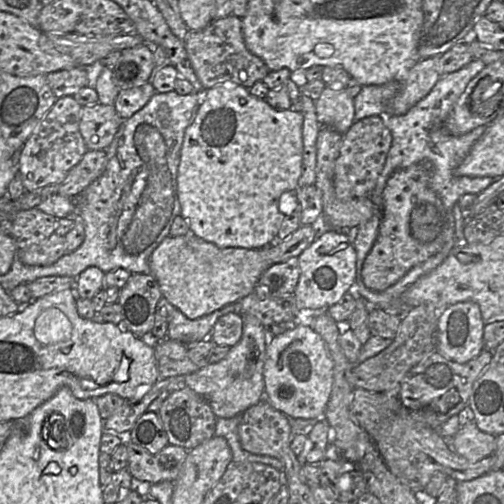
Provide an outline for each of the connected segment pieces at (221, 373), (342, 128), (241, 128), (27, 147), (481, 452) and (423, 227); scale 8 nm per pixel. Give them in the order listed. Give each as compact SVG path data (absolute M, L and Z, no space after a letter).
M253 315L243 316L243 333L240 341L231 347L225 358L206 364L200 370L185 376L185 387L202 396L217 418L232 418L245 412L263 399L265 391L264 363L268 330Z
M326 86L316 101L317 119L322 126L345 134L355 122L354 98L345 87Z
M218 85L205 90L191 124L187 127L181 148L178 167L177 186L180 202L180 216L183 217L191 232L218 248L242 247L259 249L277 241L277 233L284 214L279 210L280 197L284 192L295 192L303 172L303 115L296 109L276 110L265 99L250 94L249 89L240 85Z
M74 96L58 98L21 148L18 172L27 192L60 184L76 166L88 148L80 133L82 106Z
M474 421L459 428L451 439L451 446L469 461L478 461L494 453L496 436L481 431Z
M422 158L412 166L397 170L387 181L382 196L382 219L378 236L362 266L365 286L374 291L383 291L395 284L410 269L438 253L447 241L447 233L455 220L453 212L448 212L439 196L428 186L433 176L433 162Z

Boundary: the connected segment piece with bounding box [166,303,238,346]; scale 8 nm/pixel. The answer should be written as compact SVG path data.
M236 303L229 304L198 319L189 319L175 308L171 315L166 338L192 346L208 338L217 320L231 312L238 312Z

